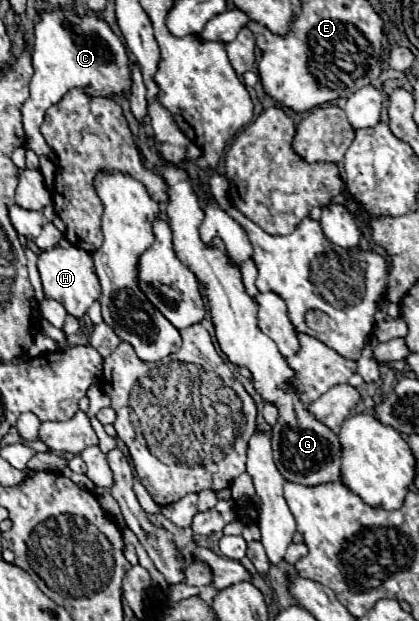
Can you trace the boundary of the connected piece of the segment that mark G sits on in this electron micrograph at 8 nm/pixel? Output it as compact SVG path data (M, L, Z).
M165 164L163 166L163 180L169 186L169 226L173 230L173 246L177 256L183 264L187 264L199 282L205 284L205 294L211 304L211 316L215 324L215 334L219 340L221 350L227 354L227 358L237 364L245 366L253 374L253 382L257 392L271 404L279 408L279 420L271 428L273 438L273 458L275 466L283 474L285 480L295 480L299 484L321 484L321 482L333 482L339 480L341 468L339 468L339 440L337 434L331 432L325 424L319 424L307 412L303 406L299 394L285 384L289 376L293 376L293 370L287 366L285 358L279 354L275 342L267 338L259 328L255 320L255 302L251 296L247 296L241 272L235 268L219 240L215 240L213 248L207 248L199 238L199 224L203 220L203 210L199 206L199 200L187 180L187 174L181 170L181 166Z

